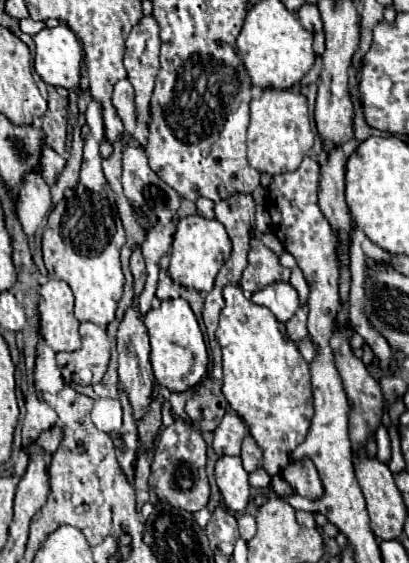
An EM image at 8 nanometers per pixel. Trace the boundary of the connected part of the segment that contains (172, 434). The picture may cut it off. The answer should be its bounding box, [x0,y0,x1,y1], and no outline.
[150,418,210,512]

